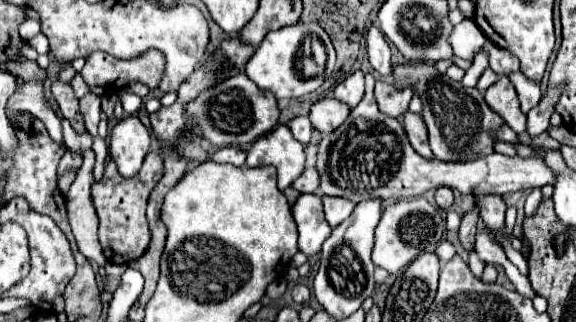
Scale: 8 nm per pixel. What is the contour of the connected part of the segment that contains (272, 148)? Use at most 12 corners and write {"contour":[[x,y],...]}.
{"contour":[[287,125],[247,151],[247,165],[273,165],[279,189],[305,169],[305,151]]}

